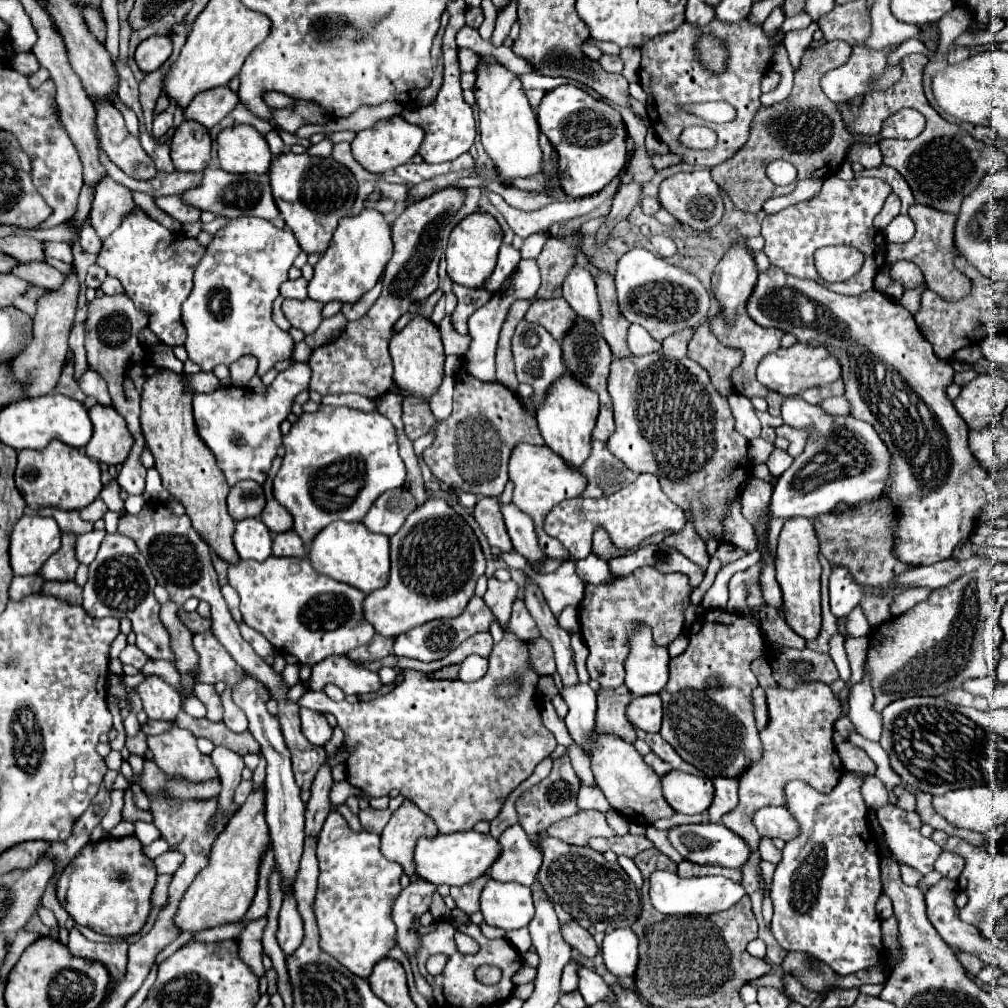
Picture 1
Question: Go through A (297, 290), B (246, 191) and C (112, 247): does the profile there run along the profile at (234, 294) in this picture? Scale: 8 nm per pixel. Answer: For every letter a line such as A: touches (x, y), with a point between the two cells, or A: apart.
A: touches (280, 286)
B: touches (251, 216)
C: touches (187, 297)

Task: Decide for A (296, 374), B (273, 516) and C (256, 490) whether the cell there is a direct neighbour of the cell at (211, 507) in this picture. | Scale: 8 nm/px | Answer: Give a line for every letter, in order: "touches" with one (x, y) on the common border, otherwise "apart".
A: touches (207, 445)
B: apart
C: touches (227, 509)

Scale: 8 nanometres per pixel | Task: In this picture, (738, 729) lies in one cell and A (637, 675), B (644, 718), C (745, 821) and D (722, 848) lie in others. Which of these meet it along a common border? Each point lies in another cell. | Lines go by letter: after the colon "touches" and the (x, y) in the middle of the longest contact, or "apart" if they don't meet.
A: touches (668, 676)
B: touches (662, 712)
C: touches (758, 756)
D: apart

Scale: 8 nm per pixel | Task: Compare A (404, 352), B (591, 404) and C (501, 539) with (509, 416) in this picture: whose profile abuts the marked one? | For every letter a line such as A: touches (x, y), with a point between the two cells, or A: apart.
A: touches (416, 396)
B: touches (538, 428)
C: touches (488, 496)

